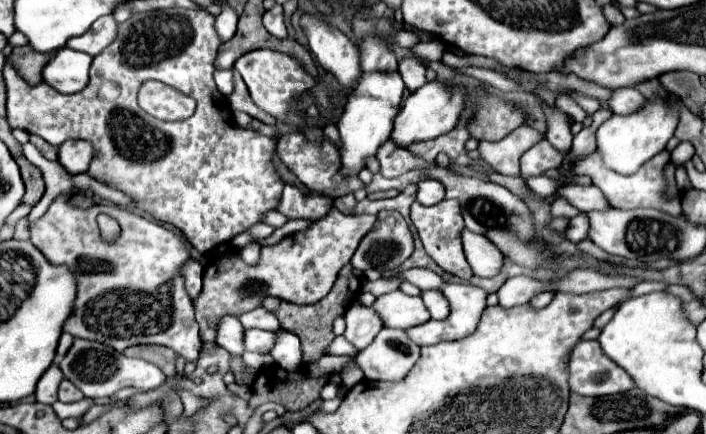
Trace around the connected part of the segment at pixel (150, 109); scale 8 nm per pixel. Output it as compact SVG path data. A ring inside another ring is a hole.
M156 80L142 84L138 104L144 112L158 120L184 120L186 108L196 108L196 100Z

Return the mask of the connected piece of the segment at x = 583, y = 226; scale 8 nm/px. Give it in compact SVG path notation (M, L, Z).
M580 212L576 218L572 218L572 220L568 222L566 230L562 232L562 236L564 236L566 240L570 240L570 242L580 242L580 240L584 240L584 238L588 236L588 218L586 218L586 214Z

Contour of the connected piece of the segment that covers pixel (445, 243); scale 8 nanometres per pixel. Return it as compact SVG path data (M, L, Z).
M442 200L436 206L422 206L418 202L412 204L412 212L410 218L418 230L418 236L424 244L424 250L428 252L428 256L446 272L462 278L462 280L470 280L472 278L472 268L466 262L464 250L462 250L462 242L460 242L460 234L464 230L464 220L460 214L460 204L456 200Z

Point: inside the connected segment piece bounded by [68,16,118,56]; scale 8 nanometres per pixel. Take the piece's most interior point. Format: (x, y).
(103, 33)

